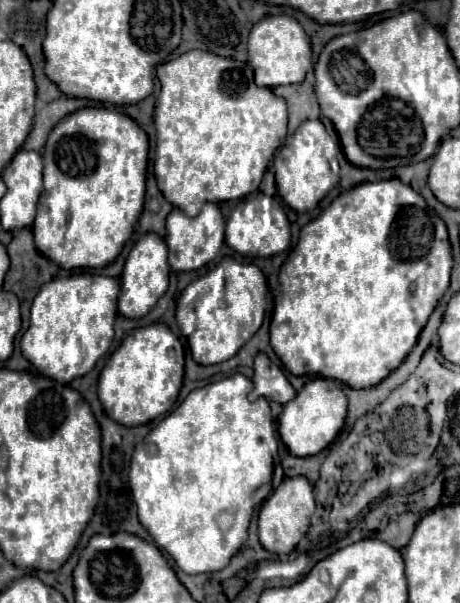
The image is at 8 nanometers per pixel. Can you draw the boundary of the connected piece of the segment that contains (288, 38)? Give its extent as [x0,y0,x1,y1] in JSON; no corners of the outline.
[249,16,311,86]

